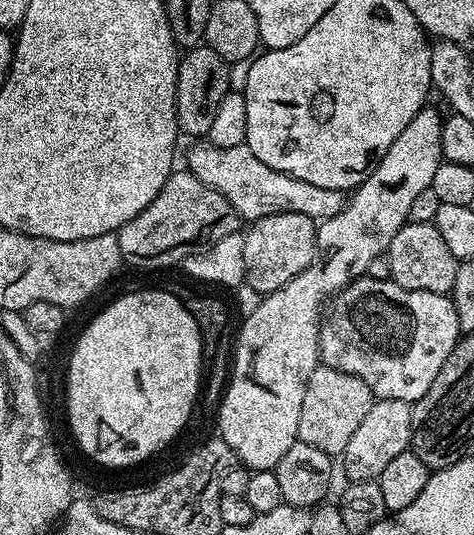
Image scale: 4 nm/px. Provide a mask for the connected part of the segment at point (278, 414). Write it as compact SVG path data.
M432 108L420 110L415 116L415 120L411 120L411 124L407 124L407 128L403 128L403 132L399 132L398 138L395 139L395 144L391 144L387 156L383 156L383 160L379 160L379 164L373 169L371 176L367 176L365 183L348 195L345 207L335 216L324 219L316 227L316 249L320 253L316 255L313 262L307 268L303 268L291 281L279 287L277 291L271 291L269 294L264 295L259 301L261 303L246 316L245 323L242 324L241 331L237 334L237 351L233 354L233 379L230 380L229 387L226 388L225 395L221 398L221 430L219 430L219 437L237 454L237 461L242 467L248 468L250 471L274 469L279 464L279 460L283 460L287 448L291 448L291 444L297 442L299 412L303 408L303 392L305 391L305 385L311 376L311 372L315 372L315 368L319 364L319 351L321 348L319 344L319 332L321 331L323 311L326 309L327 303L332 299L333 295L338 294L344 286L349 286L356 278L362 277L368 271L371 260L382 257L388 251L391 240L395 240L395 232L399 232L399 228L403 228L405 223L409 221L411 204L414 203L415 196L418 196L418 194L429 188L431 180L435 176L435 168L439 168L439 164L443 160L441 156L442 121L442 115L437 115Z

